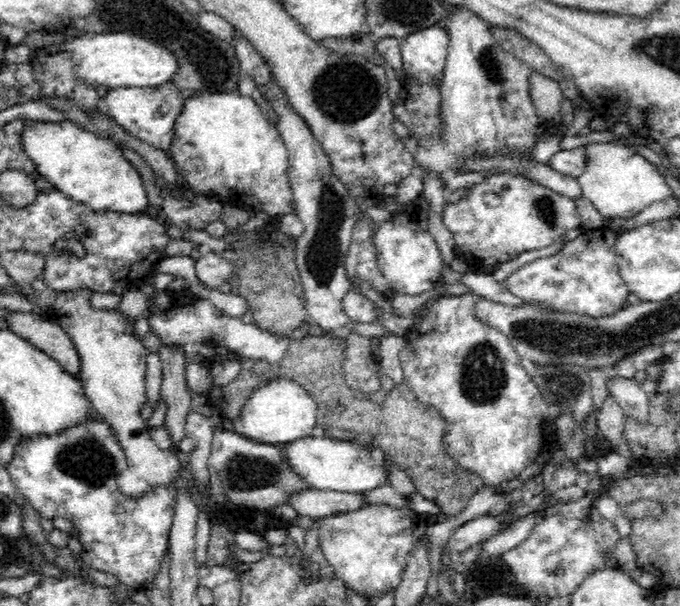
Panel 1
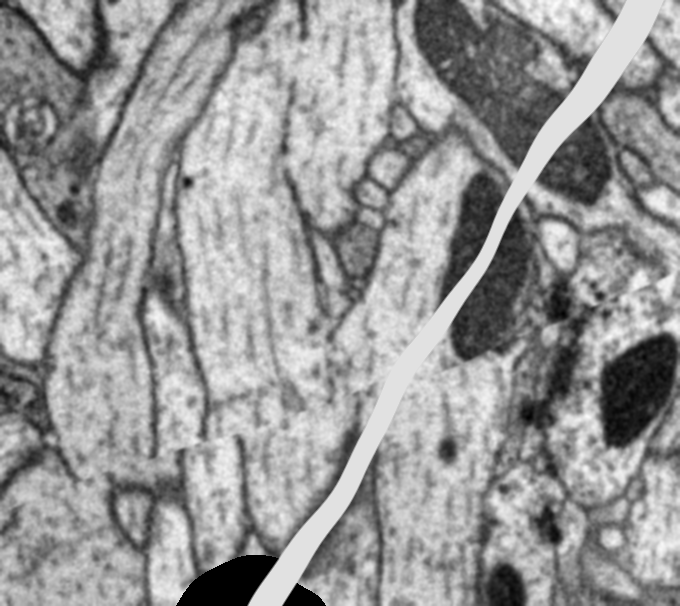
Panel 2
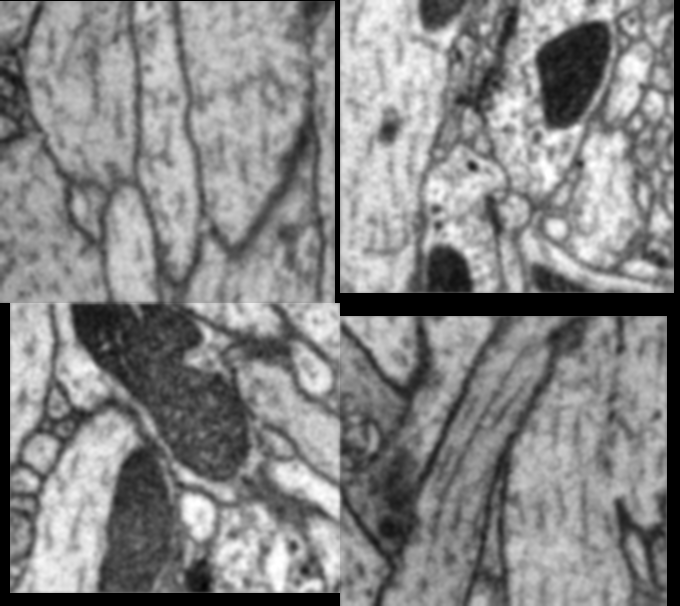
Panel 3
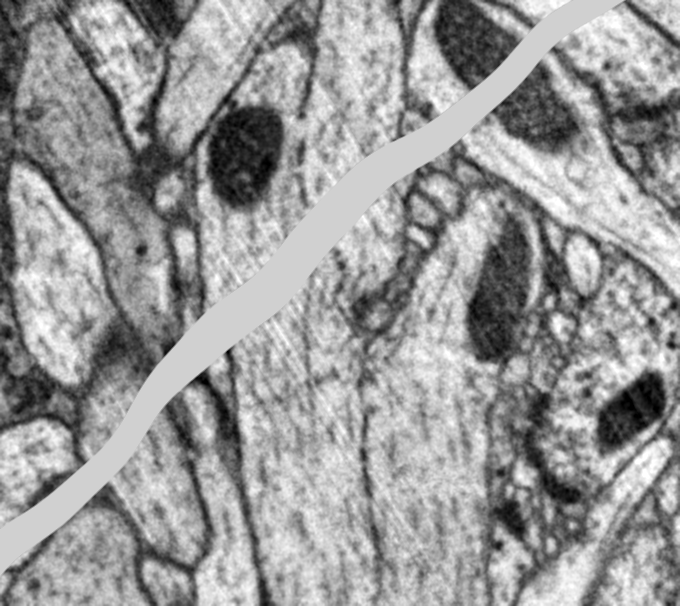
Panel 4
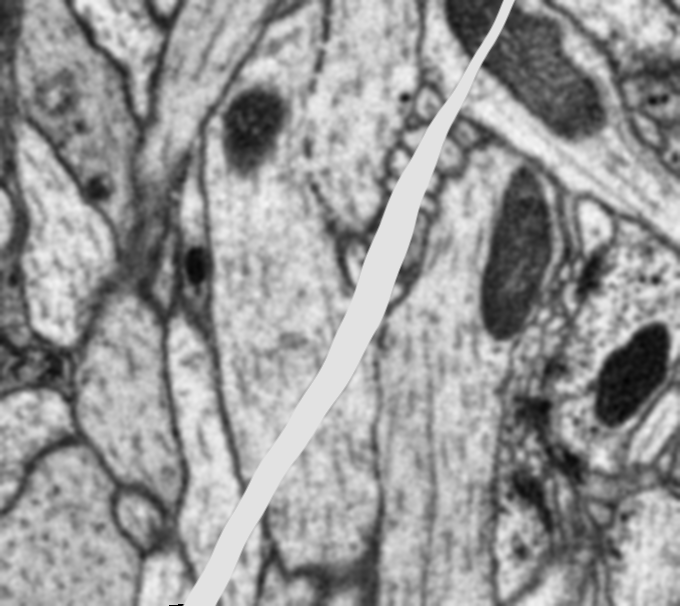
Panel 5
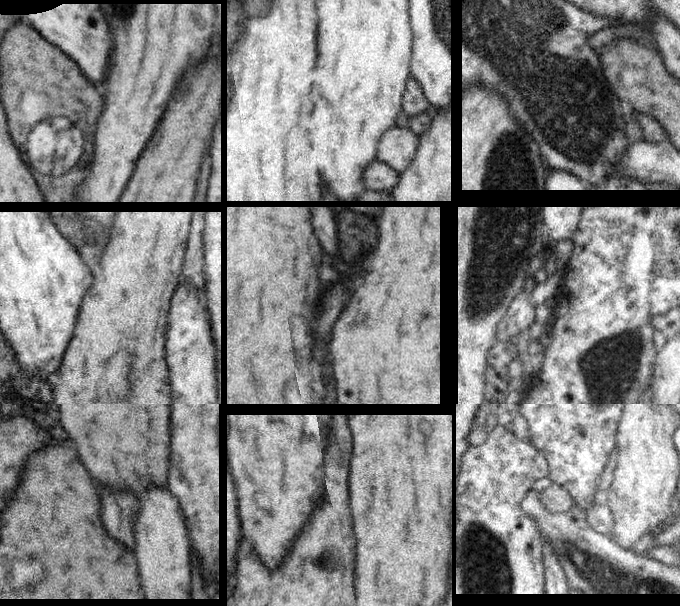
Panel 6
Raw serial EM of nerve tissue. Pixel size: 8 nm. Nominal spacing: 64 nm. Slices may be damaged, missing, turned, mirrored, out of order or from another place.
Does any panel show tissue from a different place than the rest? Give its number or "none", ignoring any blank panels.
1

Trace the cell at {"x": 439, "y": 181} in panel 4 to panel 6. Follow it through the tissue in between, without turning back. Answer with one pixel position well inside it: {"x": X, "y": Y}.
{"x": 397, "y": 147}

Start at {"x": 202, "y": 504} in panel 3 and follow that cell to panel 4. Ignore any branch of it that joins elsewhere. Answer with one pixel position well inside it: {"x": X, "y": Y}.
{"x": 583, "y": 268}

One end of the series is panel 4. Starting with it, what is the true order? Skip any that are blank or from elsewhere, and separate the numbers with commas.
4, 5, 2, 3, 6

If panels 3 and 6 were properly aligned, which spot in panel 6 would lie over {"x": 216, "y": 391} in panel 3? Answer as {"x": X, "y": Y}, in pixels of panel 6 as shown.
{"x": 584, "y": 76}

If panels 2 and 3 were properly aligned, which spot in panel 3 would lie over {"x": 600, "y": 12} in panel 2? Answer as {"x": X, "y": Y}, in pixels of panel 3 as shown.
{"x": 265, "y": 304}

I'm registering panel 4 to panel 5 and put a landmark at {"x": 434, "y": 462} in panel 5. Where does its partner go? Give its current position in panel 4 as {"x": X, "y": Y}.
{"x": 423, "y": 492}

